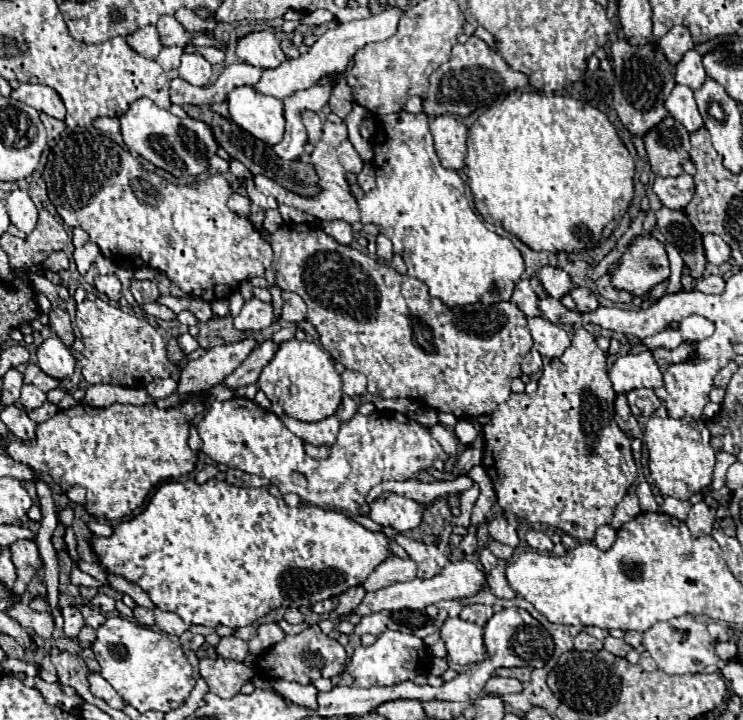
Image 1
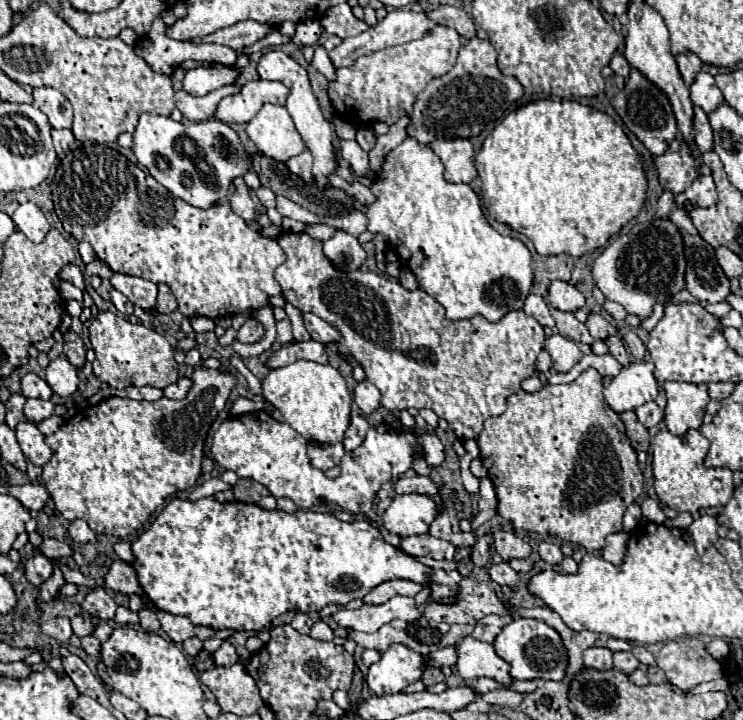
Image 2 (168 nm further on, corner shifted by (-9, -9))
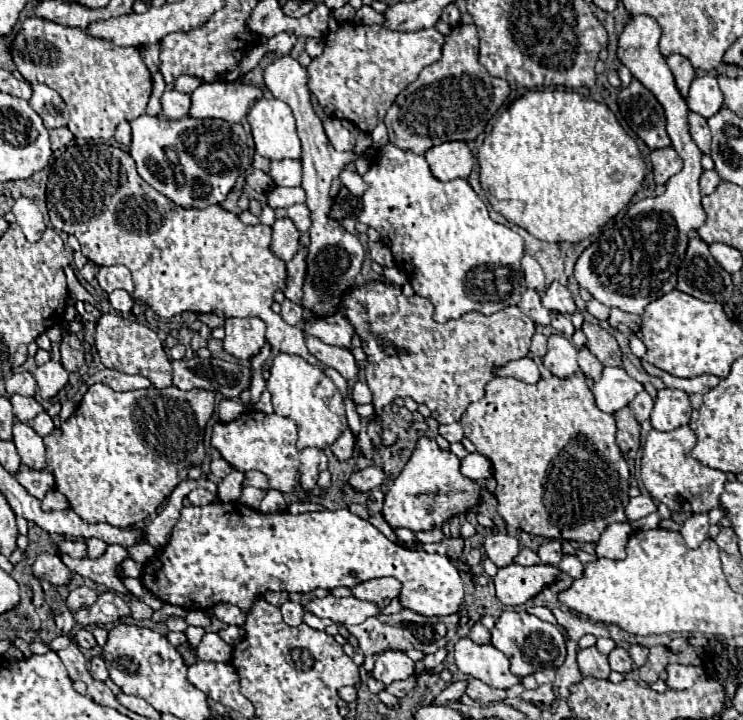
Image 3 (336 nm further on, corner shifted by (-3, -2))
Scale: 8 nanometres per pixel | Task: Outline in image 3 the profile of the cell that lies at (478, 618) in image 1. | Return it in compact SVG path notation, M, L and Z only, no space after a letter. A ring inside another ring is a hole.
M483 616L481 620L477 620L469 632L469 638L475 644L489 644L491 642L491 628L495 624L493 616Z

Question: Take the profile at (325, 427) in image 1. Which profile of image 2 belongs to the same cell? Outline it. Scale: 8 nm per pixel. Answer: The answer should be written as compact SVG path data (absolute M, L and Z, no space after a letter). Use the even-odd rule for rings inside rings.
M311 443L309 445L311 465L317 467L317 469L321 469L321 471L339 465L339 461L341 461L343 455L345 455L343 443L333 443L333 445L317 445L317 443Z

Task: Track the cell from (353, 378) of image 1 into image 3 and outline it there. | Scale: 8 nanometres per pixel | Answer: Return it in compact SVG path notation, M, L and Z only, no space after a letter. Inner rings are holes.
M355 382L351 388L351 396L355 404L369 404L371 402L371 390L365 382Z

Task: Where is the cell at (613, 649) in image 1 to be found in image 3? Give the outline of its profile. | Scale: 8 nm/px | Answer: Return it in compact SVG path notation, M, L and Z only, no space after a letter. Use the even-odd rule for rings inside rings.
M617 646L617 648L609 654L609 666L611 666L611 670L615 670L615 672L619 672L619 674L627 674L627 672L633 670L633 660L629 660L627 650L623 650L623 648Z

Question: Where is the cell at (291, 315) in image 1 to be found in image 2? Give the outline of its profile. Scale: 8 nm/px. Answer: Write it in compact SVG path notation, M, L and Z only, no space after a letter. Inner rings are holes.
M303 313L303 323L305 323L305 329L311 333L313 341L331 343L339 339L339 331L335 331L335 327L331 327L327 321L323 321L313 313Z

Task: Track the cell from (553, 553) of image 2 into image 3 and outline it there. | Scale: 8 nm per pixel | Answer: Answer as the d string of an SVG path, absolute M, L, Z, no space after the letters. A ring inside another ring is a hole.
M549 540L545 544L539 546L539 558L543 564L553 564L559 566L561 558L563 558L563 550L561 550L561 542L559 540Z

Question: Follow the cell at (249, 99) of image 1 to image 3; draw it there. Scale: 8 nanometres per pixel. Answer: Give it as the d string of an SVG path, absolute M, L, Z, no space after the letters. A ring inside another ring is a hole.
M261 98L247 116L255 138L257 154L269 160L299 160L301 140L291 108L277 98Z

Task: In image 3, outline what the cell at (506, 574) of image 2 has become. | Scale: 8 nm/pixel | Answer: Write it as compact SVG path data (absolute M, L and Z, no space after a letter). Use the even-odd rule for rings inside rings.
M509 564L497 572L493 578L495 594L505 606L519 606L537 596L543 588L551 586L559 576L557 566L537 564L537 566L519 566Z

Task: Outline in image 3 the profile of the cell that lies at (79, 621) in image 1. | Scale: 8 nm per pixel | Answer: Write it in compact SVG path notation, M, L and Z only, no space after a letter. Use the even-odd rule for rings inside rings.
M103 592L103 594L99 594L99 598L93 606L87 606L87 608L81 608L79 612L75 612L75 620L83 626L115 624L125 616L129 616L129 606L115 592Z

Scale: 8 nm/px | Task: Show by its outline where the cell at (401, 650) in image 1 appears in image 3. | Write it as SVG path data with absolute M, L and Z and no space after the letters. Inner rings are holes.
M389 650L383 654L377 654L375 668L373 668L373 678L381 680L385 686L395 682L395 680L405 680L413 674L413 660L405 652Z

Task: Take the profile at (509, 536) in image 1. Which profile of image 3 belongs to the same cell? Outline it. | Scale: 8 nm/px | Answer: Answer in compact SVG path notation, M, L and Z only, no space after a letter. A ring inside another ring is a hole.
M489 534L483 542L483 548L485 548L485 554L487 558L497 566L497 568L503 568L503 566L509 566L517 552L519 552L519 542L509 536L509 534Z

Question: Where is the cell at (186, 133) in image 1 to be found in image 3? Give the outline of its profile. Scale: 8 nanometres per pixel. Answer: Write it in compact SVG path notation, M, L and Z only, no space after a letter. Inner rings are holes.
M139 116L131 122L133 142L129 146L129 154L137 164L139 176L151 184L157 192L173 200L181 208L207 208L213 204L221 204L237 178L245 174L251 166L251 154L247 146L247 134L241 124L229 124L225 120L193 120L191 116L179 120L161 120L157 116Z

